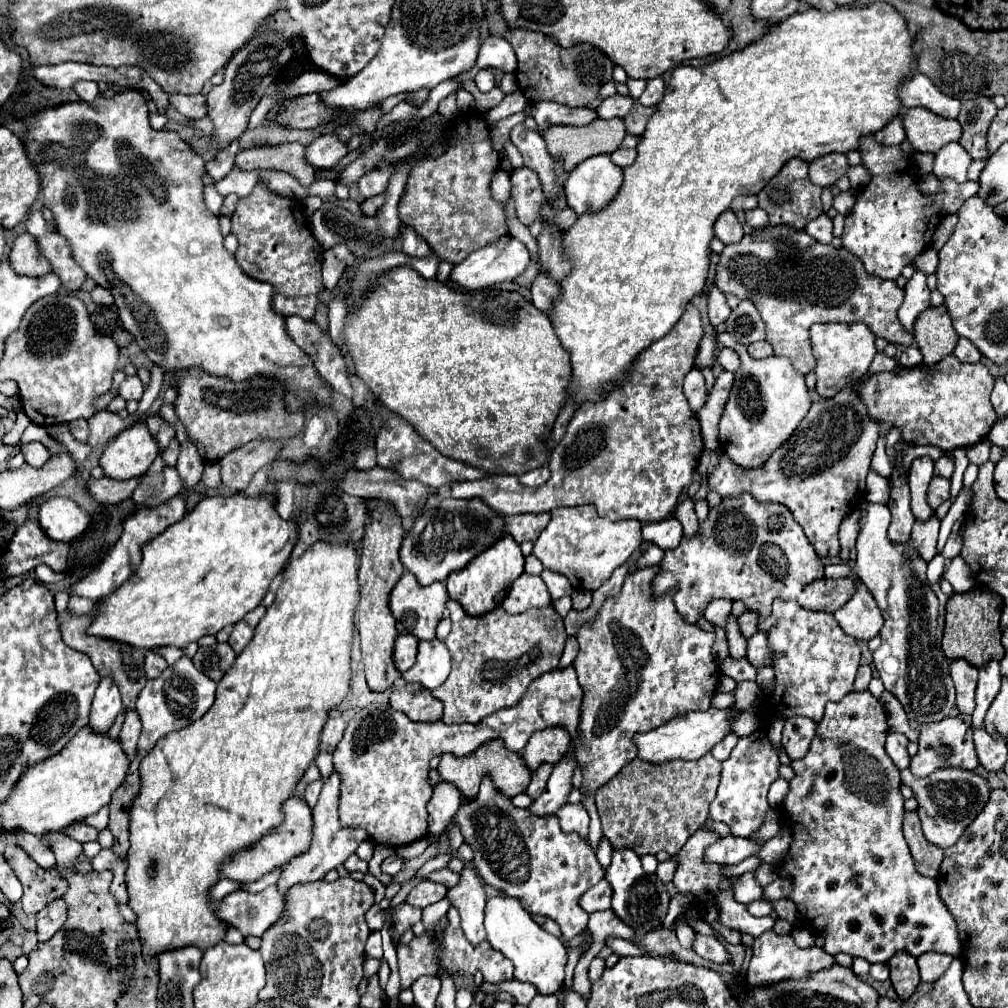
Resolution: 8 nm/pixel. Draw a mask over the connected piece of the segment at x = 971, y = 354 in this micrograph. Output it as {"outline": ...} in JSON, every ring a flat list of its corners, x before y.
{"outline":[[964,337,958,339,958,345,956,345,956,349,954,349,954,355,956,355,962,363,976,363,976,361,982,359,980,351,972,345,972,341,968,341,968,339,964,339]]}

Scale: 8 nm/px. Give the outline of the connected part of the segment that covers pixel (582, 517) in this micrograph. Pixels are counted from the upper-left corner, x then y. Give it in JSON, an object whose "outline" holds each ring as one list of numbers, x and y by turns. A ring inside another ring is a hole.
{"outline":[[560,507,556,511,550,511,552,519,548,523,548,527,540,533,540,537,534,541,534,555,542,561,544,569,556,571,556,573,564,573,564,577,568,577,568,581,572,583,574,589,588,589,588,591,596,591,602,583,608,581,608,577,612,575,614,569,618,569,620,565,624,565,630,555,642,545,642,523,636,519,620,519,620,521,610,521,610,519,602,519,596,515,594,507]]}

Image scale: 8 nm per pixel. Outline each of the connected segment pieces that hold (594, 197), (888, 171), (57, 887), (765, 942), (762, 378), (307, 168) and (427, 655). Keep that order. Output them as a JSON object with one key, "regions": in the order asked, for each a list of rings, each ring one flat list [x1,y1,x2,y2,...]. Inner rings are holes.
{"regions":[[[610,155,590,157,580,163,564,183,568,207,572,207,576,215,602,211,616,197,622,181,622,169,612,163]],[[866,135,860,139,858,151,862,155,862,165,872,175,872,181,858,191,856,205,846,215,842,245,862,259,870,275,894,281,906,265,914,263,914,259,932,245,932,235,940,219,956,213,968,197,978,193,978,183,956,183,942,179,942,193,924,195,918,191,910,161,902,155,898,145,884,147,876,143,872,135]],[[6,847,6,861,14,867,16,877,24,885,22,909,28,915,36,915,42,907,52,903,52,899,62,897,66,891,64,879,60,879,58,869,44,871,36,867,36,861,26,855,20,847]],[[768,931,760,937,754,939,752,945,752,953,754,957,750,959,748,971,744,975,744,981,750,987,764,987,764,985,774,985,780,981,802,981,812,977,816,971,828,969,836,963,836,959,832,955,828,955,822,947,812,946,808,948,794,947,794,939,790,935,776,935,774,931]],[[717,332,716,341,724,347,734,349,742,361,740,371,736,371,732,395,720,419,720,449,730,457,734,465,742,469,764,467,770,455,790,439,800,421,808,415,812,401,804,383,804,375,798,373,786,357,748,357,746,347,735,342,726,332]],[[288,143,280,147,254,147,236,155,236,167,242,171,254,169,280,169,294,175,304,187,316,179,316,169,304,157,306,147,300,143]],[[438,639,420,641,418,657,412,669,402,673,402,679,408,683,420,683,426,689,436,689,442,685,450,671,450,653,446,645]]]}

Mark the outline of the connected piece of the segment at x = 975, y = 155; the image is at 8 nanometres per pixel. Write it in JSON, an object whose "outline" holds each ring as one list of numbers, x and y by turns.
{"outline":[[976,97,962,103,958,121,962,125,962,147,972,155,972,159,986,159,986,133,996,115,996,105,990,97]]}

